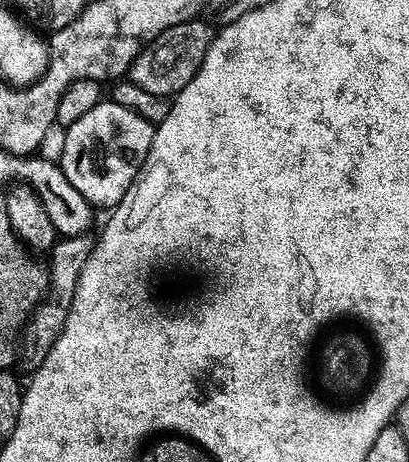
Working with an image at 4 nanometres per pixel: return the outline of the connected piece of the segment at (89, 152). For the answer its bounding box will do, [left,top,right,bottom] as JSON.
[58,101,155,208]

